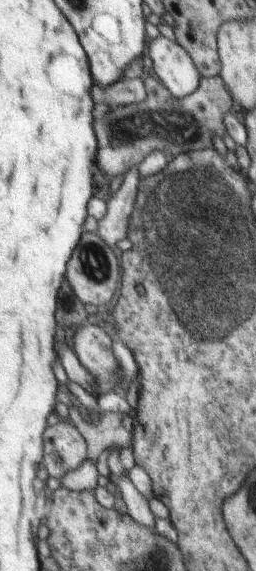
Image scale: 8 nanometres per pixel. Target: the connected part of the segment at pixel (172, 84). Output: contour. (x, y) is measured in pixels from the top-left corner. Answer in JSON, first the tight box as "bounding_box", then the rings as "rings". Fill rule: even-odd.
{"bounding_box":[148,35,201,98],"rings":[[[158,35],[148,43],[148,57],[152,61],[151,74],[158,78],[172,97],[181,98],[195,91],[201,79],[192,65],[187,50],[164,36]]]}

